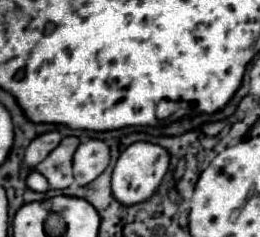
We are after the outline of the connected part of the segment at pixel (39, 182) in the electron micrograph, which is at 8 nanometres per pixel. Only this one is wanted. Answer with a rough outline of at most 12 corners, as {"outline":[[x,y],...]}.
{"outline":[[41,173],[27,177],[27,187],[39,193],[49,191]]}

